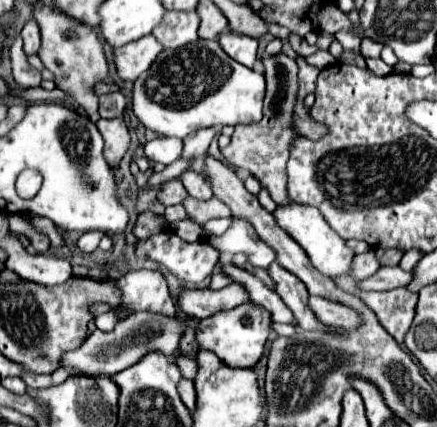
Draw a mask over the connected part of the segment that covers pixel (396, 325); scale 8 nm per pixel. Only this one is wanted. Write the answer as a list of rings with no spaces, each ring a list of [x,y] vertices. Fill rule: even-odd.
[[[349,276],[335,278],[335,284],[347,292],[353,292],[365,300],[365,304],[377,314],[381,326],[399,342],[403,344],[403,338],[413,322],[417,294],[411,294],[405,288],[395,288],[389,292],[361,292],[355,286],[355,280]]]

